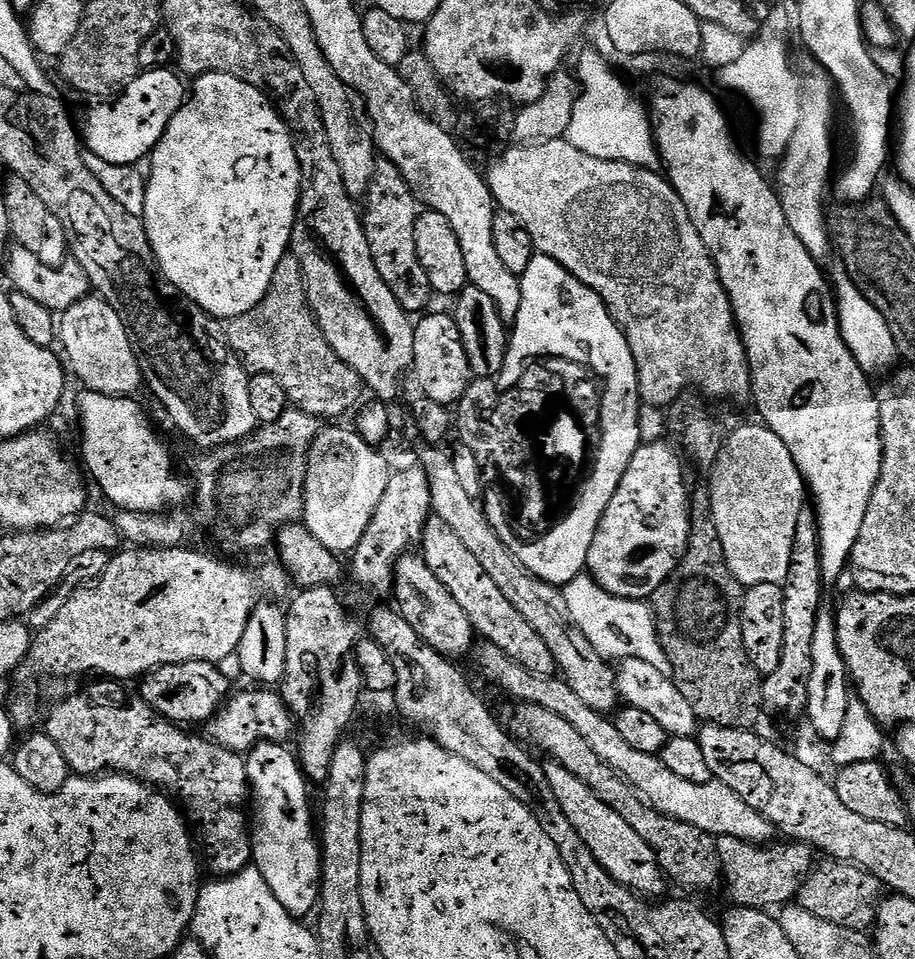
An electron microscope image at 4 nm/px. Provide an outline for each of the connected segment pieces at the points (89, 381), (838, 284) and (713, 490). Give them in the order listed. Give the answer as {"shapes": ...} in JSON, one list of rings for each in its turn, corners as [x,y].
{"shapes":[[[[89,294],[74,306],[70,306],[58,320],[58,344],[64,347],[67,367],[84,383],[83,387],[89,392],[101,392],[111,396],[132,396],[142,388],[140,367],[132,349],[130,338],[126,334],[126,326],[122,326],[122,318],[99,295]]],[[[841,264],[834,266],[832,272],[830,270],[830,276],[834,287],[837,320],[843,341],[846,342],[856,364],[866,376],[875,378],[882,373],[885,375],[899,361],[899,352],[897,343],[894,342],[894,336],[890,333],[890,328],[882,314],[878,313],[877,308],[858,290],[848,274],[848,269]]],[[[744,422],[740,428],[730,434],[717,456],[716,464],[713,466],[710,479],[707,481],[710,492],[710,506],[713,508],[713,522],[718,530],[718,538],[722,542],[724,557],[732,576],[744,588],[753,588],[759,584],[783,585],[786,574],[790,570],[790,550],[794,550],[794,534],[798,530],[798,514],[806,507],[806,485],[790,454],[790,450],[786,450],[786,444],[782,442],[782,438],[778,438],[778,434],[774,434],[774,430],[770,430],[763,422],[755,423]]]]}

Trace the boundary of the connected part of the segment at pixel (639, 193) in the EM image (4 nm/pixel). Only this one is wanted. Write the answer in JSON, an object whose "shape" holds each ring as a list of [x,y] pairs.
{"shape":[[[567,138],[558,140],[546,140],[532,142],[527,146],[512,146],[507,152],[497,156],[491,161],[489,172],[486,172],[488,188],[492,192],[493,201],[503,211],[514,214],[532,239],[532,247],[541,256],[554,258],[554,262],[561,264],[578,282],[585,284],[590,290],[594,290],[602,298],[607,306],[612,319],[619,324],[628,340],[630,350],[634,354],[634,362],[638,370],[638,382],[640,383],[640,398],[645,405],[653,404],[654,407],[663,409],[674,402],[679,395],[689,390],[695,390],[705,397],[713,396],[716,400],[748,400],[752,394],[752,371],[748,365],[748,355],[744,349],[744,337],[736,326],[736,315],[732,309],[730,298],[720,281],[720,275],[716,269],[716,263],[712,261],[710,250],[706,250],[706,242],[702,242],[702,234],[690,222],[690,214],[686,206],[682,206],[682,198],[672,189],[672,185],[659,171],[650,168],[635,168],[633,164],[627,164],[621,160],[603,160],[602,158],[590,158],[590,154],[582,154],[582,150],[570,146]]]}

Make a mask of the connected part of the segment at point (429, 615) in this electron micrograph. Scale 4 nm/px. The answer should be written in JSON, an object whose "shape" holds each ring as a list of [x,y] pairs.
{"shape":[[[405,554],[400,557],[394,569],[394,592],[396,588],[395,607],[402,618],[414,626],[414,634],[424,643],[429,644],[435,652],[449,658],[457,658],[471,651],[474,644],[474,629],[462,608],[458,606],[444,586],[426,566],[423,555]]]}

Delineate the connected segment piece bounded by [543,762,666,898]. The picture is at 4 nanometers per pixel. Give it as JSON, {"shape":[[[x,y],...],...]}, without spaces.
{"shape":[[[551,762],[543,765],[544,777],[548,783],[548,789],[554,794],[558,806],[562,806],[562,814],[566,814],[566,822],[574,826],[574,834],[582,838],[586,850],[614,878],[614,882],[621,884],[623,888],[629,888],[641,898],[660,898],[665,895],[664,884],[666,877],[654,850],[642,842],[641,836],[628,825],[619,814],[614,814],[598,794],[594,794],[584,782],[578,782],[574,774],[561,767],[560,764]]]}

